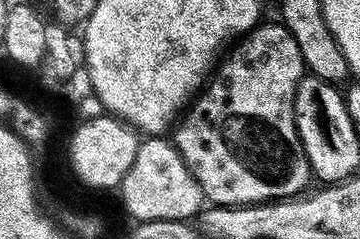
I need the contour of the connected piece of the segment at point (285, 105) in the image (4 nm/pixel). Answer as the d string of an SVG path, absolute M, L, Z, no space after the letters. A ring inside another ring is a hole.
M261 23L231 46L230 52L219 62L202 92L187 106L175 126L176 150L212 205L258 205L261 201L282 201L285 197L305 192L313 184L312 165L304 150L295 115L296 88L306 76L302 51L298 51L298 43L288 28L283 23L275 24Z

